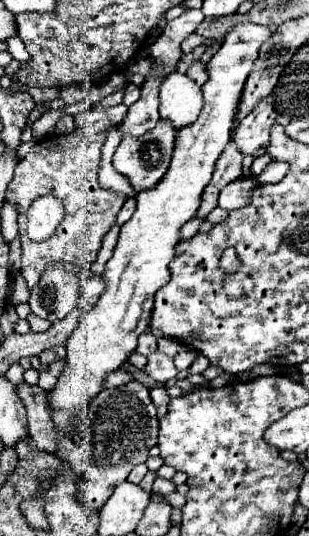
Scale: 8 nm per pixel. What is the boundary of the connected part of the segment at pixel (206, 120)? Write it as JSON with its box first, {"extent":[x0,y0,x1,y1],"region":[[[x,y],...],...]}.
{"extent":[47,23,271,435],"region":[[[239,23],[227,35],[223,47],[207,63],[209,81],[201,87],[205,105],[199,119],[177,131],[175,153],[167,175],[155,189],[141,191],[137,195],[137,211],[131,221],[121,227],[119,243],[109,259],[103,279],[107,283],[105,293],[93,311],[89,311],[83,323],[67,339],[67,361],[55,387],[47,393],[51,407],[51,419],[59,433],[73,435],[79,423],[79,415],[89,407],[93,397],[103,389],[107,373],[121,369],[137,349],[137,339],[149,329],[153,297],[157,289],[169,283],[169,263],[175,257],[175,245],[181,241],[179,229],[195,215],[201,205],[201,193],[209,185],[213,165],[221,157],[225,145],[231,139],[237,103],[247,81],[249,71],[259,55],[259,47],[271,37],[269,27],[255,23]]]}

